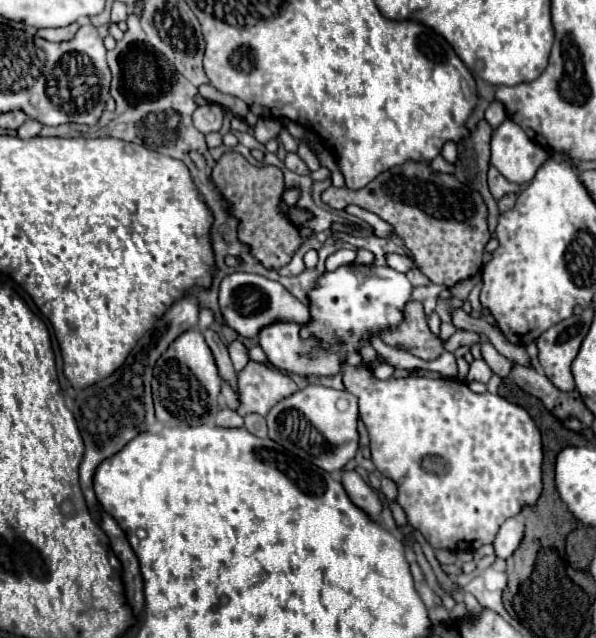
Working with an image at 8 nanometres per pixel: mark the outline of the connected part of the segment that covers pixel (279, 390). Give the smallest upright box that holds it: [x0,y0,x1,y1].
[239,361,297,415]

